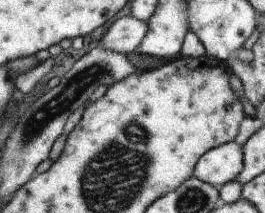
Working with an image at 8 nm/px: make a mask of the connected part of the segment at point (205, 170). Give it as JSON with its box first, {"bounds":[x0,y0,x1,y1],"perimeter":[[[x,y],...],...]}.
{"bounds":[192,142,242,187],"perimeter":[[[227,142],[201,154],[195,162],[192,176],[206,184],[220,187],[234,181],[241,168],[242,147]]]}

